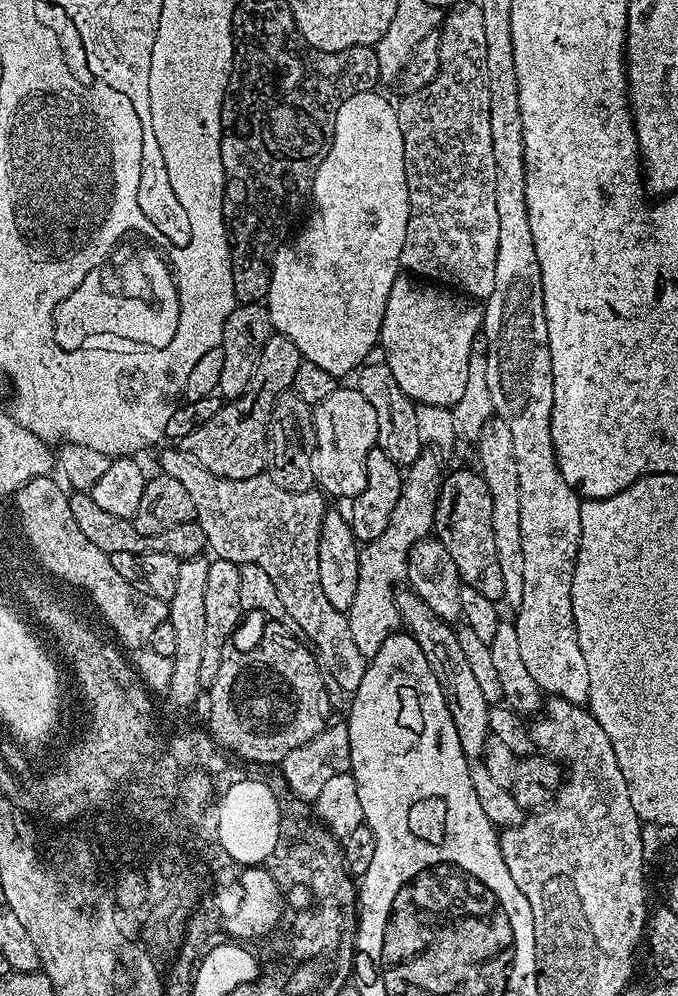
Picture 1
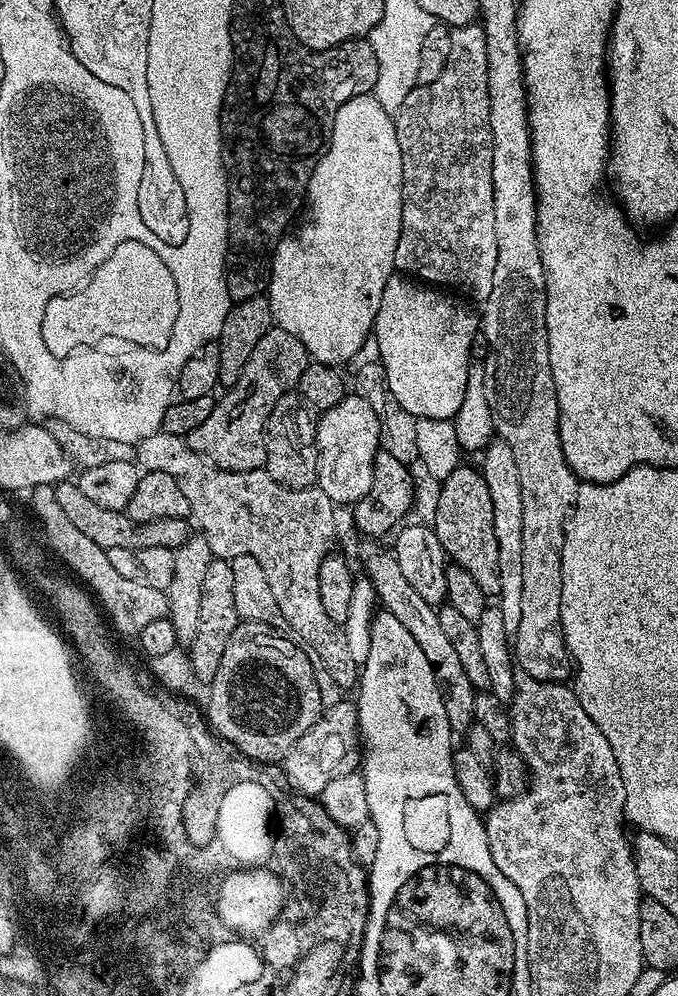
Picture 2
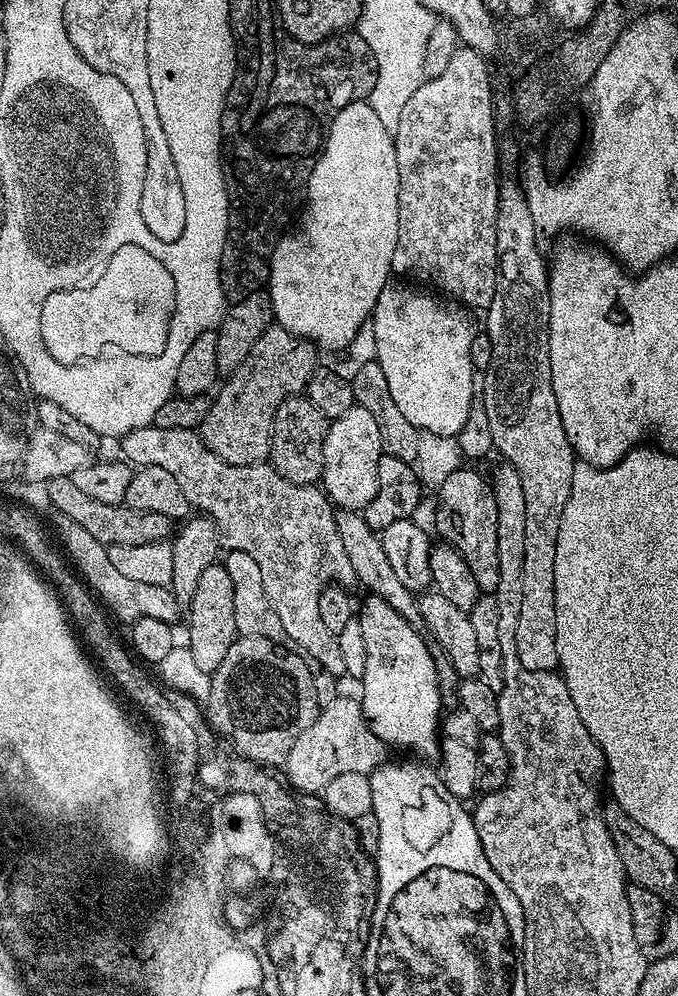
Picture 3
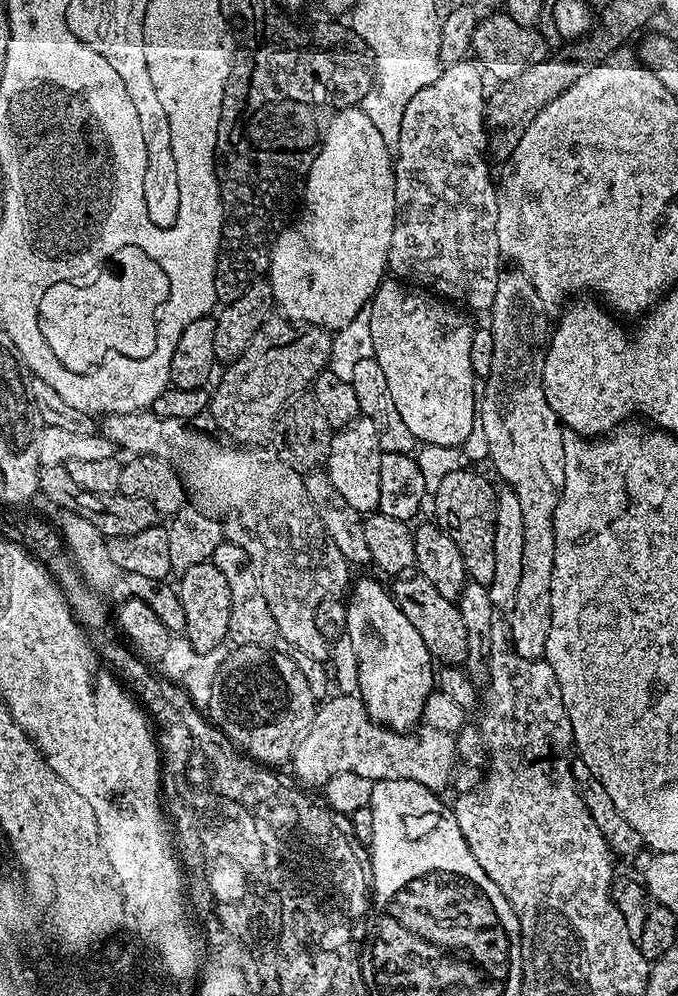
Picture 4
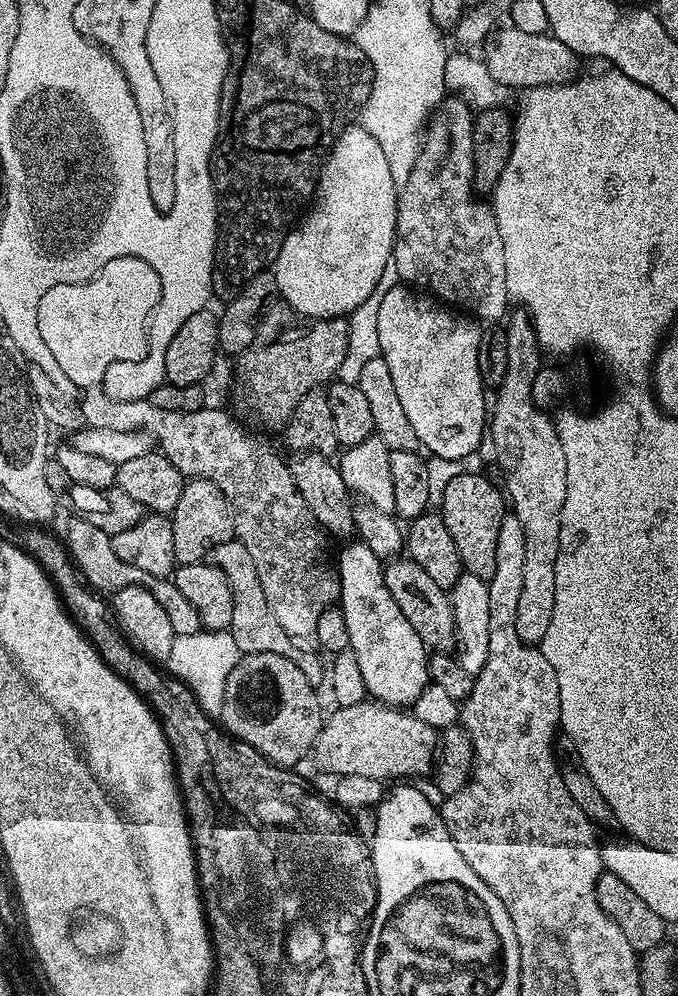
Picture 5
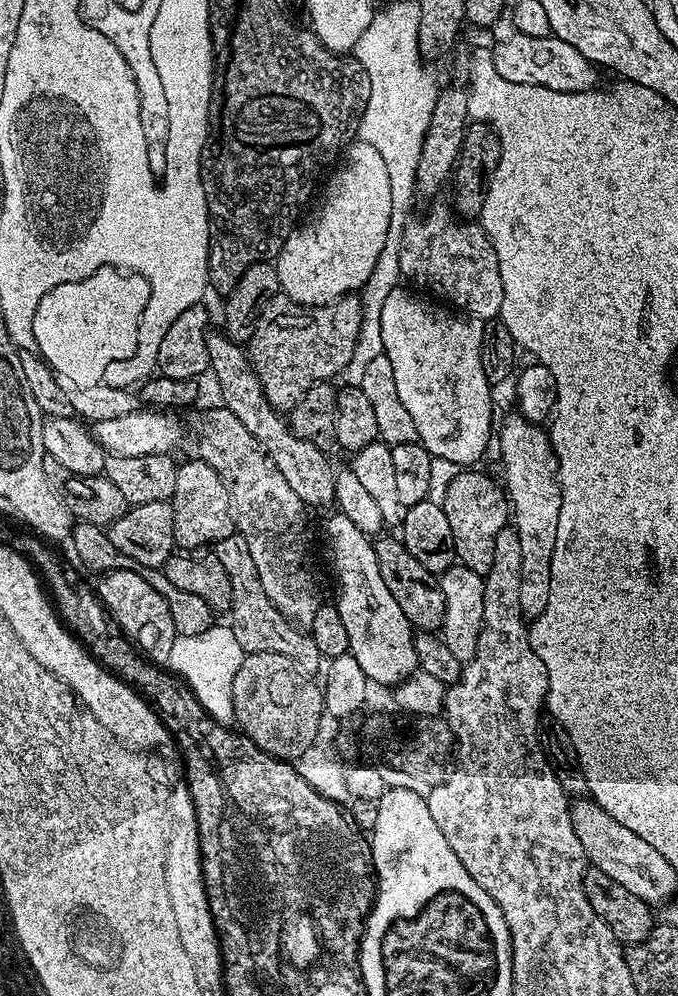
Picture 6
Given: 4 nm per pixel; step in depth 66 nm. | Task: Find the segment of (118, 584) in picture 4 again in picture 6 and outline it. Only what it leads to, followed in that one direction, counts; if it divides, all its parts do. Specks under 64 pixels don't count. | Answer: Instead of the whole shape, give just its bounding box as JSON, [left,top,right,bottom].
[70,522,214,636]

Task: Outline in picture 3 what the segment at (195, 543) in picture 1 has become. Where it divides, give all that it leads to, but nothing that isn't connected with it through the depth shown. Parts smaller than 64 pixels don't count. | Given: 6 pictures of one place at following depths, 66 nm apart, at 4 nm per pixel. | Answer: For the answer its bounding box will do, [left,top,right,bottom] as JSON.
[46,476,174,546]

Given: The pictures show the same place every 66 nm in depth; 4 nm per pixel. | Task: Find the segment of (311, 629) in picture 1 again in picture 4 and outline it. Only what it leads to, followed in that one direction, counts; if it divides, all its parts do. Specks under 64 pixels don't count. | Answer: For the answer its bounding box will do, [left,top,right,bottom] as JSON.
[102,410,350,662]

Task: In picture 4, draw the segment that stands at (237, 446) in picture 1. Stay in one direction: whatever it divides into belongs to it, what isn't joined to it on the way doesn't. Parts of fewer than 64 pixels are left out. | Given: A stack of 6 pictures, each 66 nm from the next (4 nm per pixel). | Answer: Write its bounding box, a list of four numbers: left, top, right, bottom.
[210,315,333,446]

